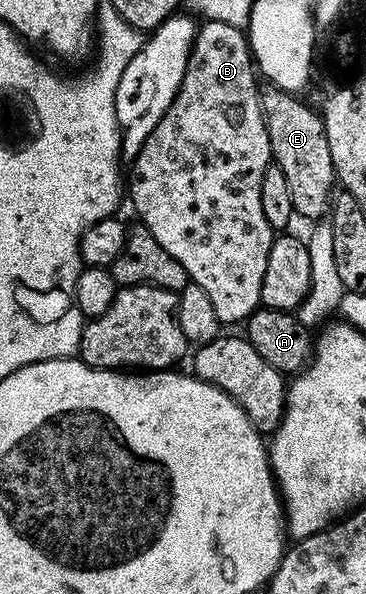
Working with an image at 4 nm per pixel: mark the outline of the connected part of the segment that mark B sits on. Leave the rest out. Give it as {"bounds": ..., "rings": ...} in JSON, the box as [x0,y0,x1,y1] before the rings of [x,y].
{"bounds":[127,20,275,327],"rings":[[[206,20],[204,24],[197,30],[193,49],[189,53],[187,71],[181,80],[177,97],[171,103],[171,107],[167,107],[163,119],[159,119],[155,131],[151,131],[151,135],[147,135],[147,143],[143,143],[137,158],[131,162],[133,174],[130,177],[128,174],[127,177],[127,197],[128,200],[129,197],[133,200],[133,209],[141,216],[138,217],[140,224],[146,225],[151,231],[151,235],[155,235],[155,239],[159,239],[161,246],[167,250],[167,255],[175,255],[175,259],[179,259],[179,263],[183,263],[190,282],[203,287],[203,291],[207,291],[211,304],[215,306],[215,315],[219,315],[222,326],[229,327],[229,325],[237,324],[240,326],[242,323],[248,322],[255,310],[262,308],[263,274],[267,272],[267,255],[271,251],[275,231],[267,223],[267,218],[263,216],[263,203],[259,199],[259,187],[263,183],[263,171],[267,171],[273,152],[267,139],[265,116],[261,110],[261,89],[259,84],[257,85],[259,77],[255,72],[253,55],[249,52],[248,36],[242,30],[231,27],[222,21]]]}

